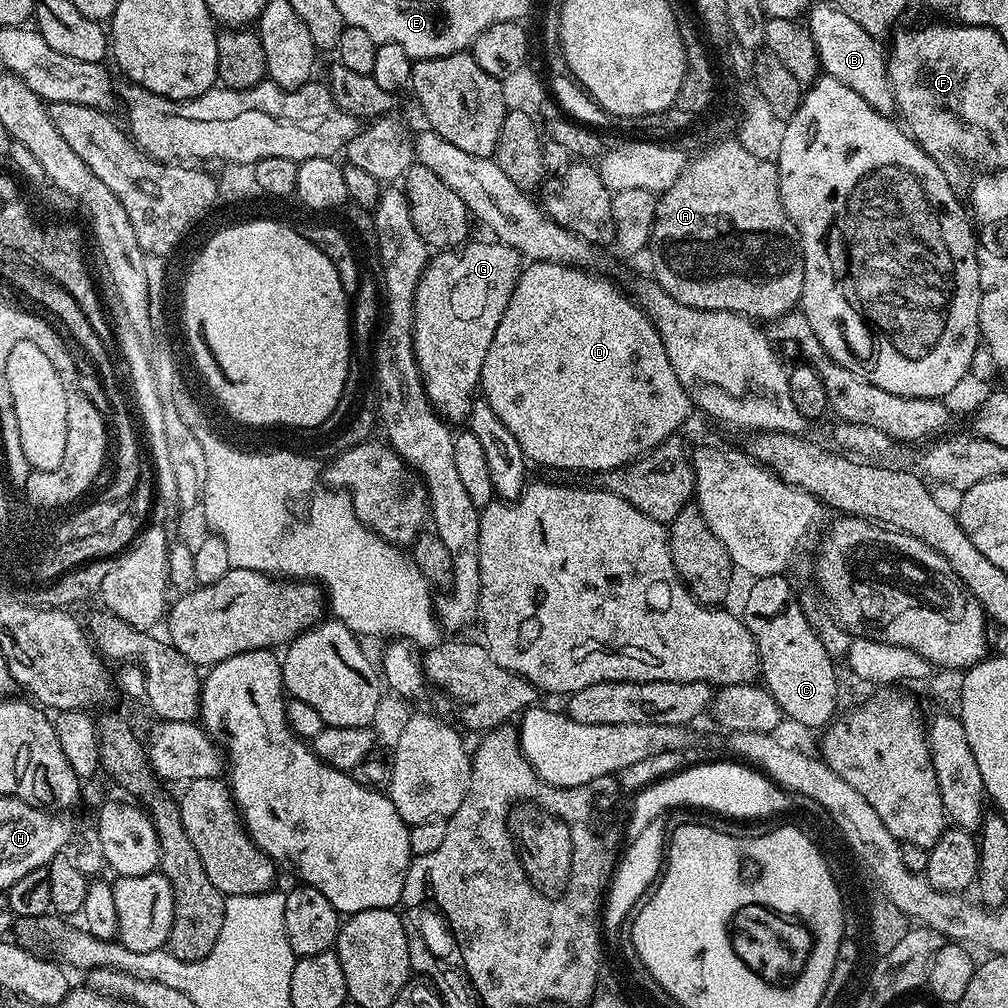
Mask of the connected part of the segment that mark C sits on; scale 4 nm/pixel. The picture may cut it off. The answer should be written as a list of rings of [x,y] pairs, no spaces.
[[[787,575],[758,576],[751,587],[750,598],[747,599],[745,612],[742,615],[746,629],[753,635],[757,643],[757,652],[760,655],[760,673],[763,687],[774,698],[774,702],[780,707],[780,711],[789,720],[792,719],[797,725],[802,722],[816,724],[826,718],[833,718],[836,712],[836,668],[832,656],[826,654],[826,646],[818,642],[818,634],[806,622],[806,614],[802,614],[802,606],[797,593],[792,592],[788,585]]]

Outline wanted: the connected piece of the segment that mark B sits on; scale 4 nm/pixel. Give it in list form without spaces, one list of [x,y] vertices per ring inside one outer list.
[[[835,3],[816,4],[807,13],[806,27],[808,33],[814,38],[814,46],[818,50],[818,58],[820,59],[820,67],[823,75],[838,78],[838,82],[842,82],[842,86],[850,86],[850,90],[854,90],[854,94],[858,94],[862,98],[866,98],[866,102],[870,102],[870,106],[874,106],[874,110],[888,114],[893,111],[892,87],[888,81],[888,66],[886,63],[886,52],[882,47],[881,41],[875,36],[871,36],[866,30],[862,30],[862,26],[858,22],[854,22],[854,18],[850,18],[850,14],[846,14],[842,9],[837,8]]]

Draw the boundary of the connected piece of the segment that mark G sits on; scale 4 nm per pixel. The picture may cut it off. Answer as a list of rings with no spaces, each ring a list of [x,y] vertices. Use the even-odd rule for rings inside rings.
[[[465,242],[458,248],[437,251],[424,267],[414,294],[412,349],[428,401],[432,403],[436,413],[449,422],[464,422],[468,419],[472,401],[478,396],[480,371],[484,365],[486,350],[490,350],[494,330],[498,330],[498,322],[502,322],[502,314],[510,302],[510,294],[514,294],[514,286],[522,271],[522,257],[518,250],[499,242],[472,243]]]

